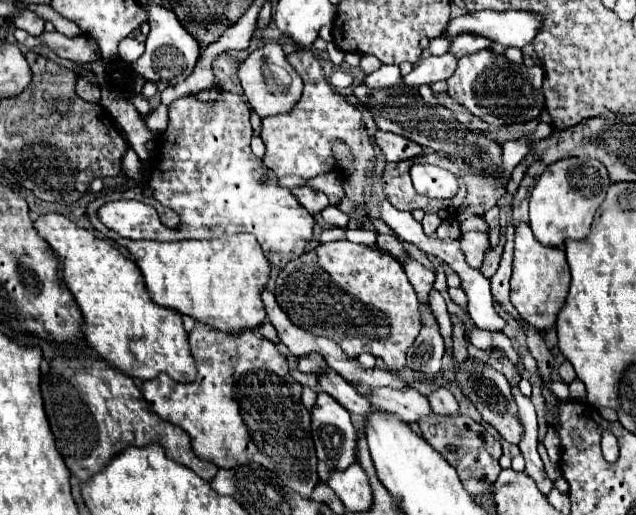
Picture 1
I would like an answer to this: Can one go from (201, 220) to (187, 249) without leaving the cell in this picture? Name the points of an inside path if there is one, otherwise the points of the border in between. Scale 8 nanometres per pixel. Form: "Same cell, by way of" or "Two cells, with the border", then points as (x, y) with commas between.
Two cells, with the border (139, 239), (155, 241), (211, 240), (239, 233), (250, 233), (258, 239), (259, 245), (270, 262)

